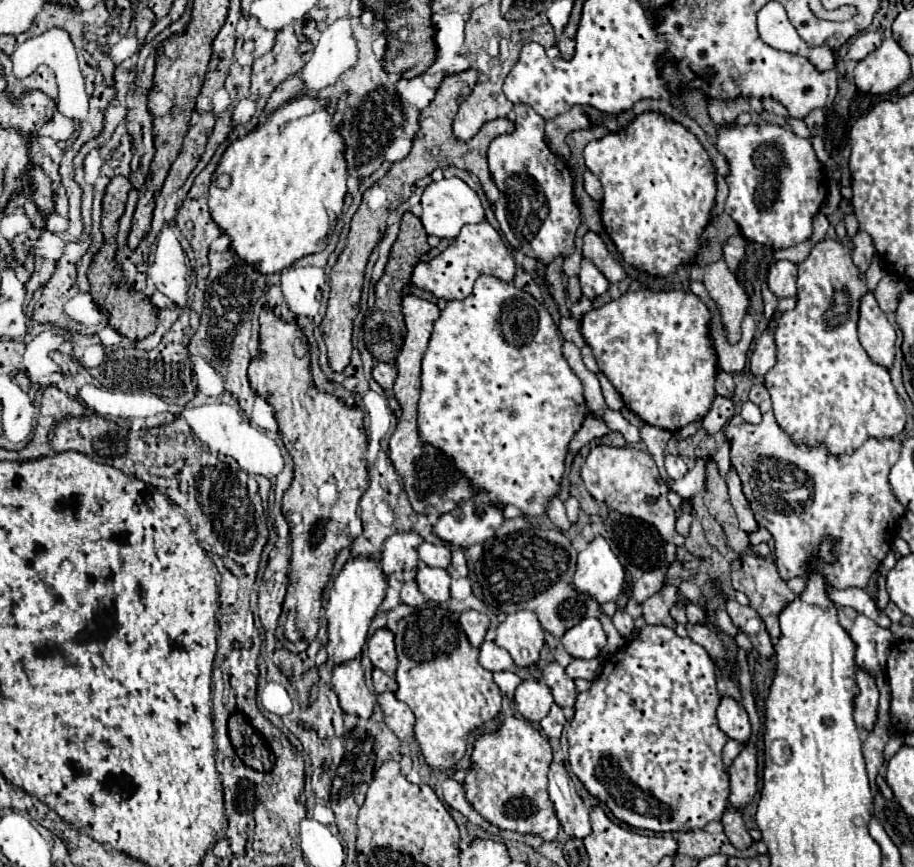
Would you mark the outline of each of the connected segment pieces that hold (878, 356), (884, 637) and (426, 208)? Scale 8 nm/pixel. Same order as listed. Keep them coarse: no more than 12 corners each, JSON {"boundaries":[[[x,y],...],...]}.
{"boundaries":[[[871,291],[859,305],[859,341],[891,367],[895,329]],[[857,615],[849,635],[857,667],[877,677],[893,633]],[[459,177],[433,181],[421,195],[427,235],[455,239],[485,217]]]}

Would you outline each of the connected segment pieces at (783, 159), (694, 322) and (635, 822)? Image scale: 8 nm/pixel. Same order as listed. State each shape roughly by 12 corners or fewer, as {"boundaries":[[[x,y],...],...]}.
{"boundaries":[[[727,125],[725,213],[749,241],[811,237],[827,197],[809,139]],[[693,293],[589,311],[599,371],[647,425],[707,415],[717,355]],[[645,625],[577,695],[569,765],[623,823],[727,809],[715,663]]]}

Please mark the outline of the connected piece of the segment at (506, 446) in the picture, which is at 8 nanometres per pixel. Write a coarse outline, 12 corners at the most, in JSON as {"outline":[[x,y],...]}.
{"outline":[[481,275],[423,357],[417,425],[543,517],[587,405],[549,311]]}

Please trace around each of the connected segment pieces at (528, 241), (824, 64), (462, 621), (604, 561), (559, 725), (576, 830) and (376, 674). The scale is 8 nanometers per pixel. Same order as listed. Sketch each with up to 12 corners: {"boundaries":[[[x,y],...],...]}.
{"boundaries":[[[515,105],[487,151],[495,217],[513,249],[549,265],[580,225],[545,121]],[[809,49],[807,55],[813,65],[827,71],[835,65],[833,49]],[[465,611],[459,625],[469,643],[479,647],[485,639],[489,617]],[[603,537],[579,553],[573,587],[615,601],[625,571]],[[559,705],[539,723],[549,739],[559,739],[565,715]],[[563,763],[549,765],[549,797],[563,831],[591,833],[583,805]],[[373,669],[373,687],[377,693],[395,691],[397,681],[381,669]]]}

